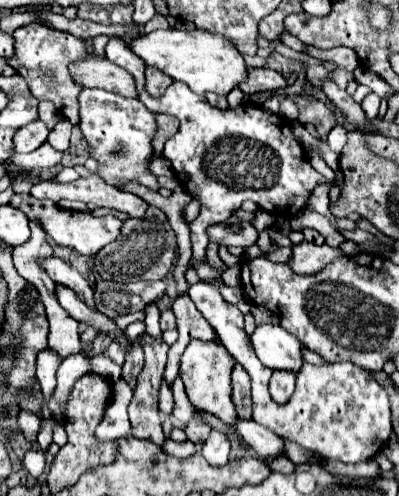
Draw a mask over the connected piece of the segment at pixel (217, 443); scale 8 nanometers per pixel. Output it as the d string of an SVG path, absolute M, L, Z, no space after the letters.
M212 430L208 440L202 444L202 456L212 466L224 466L228 462L228 452L230 452L230 440L222 432Z

